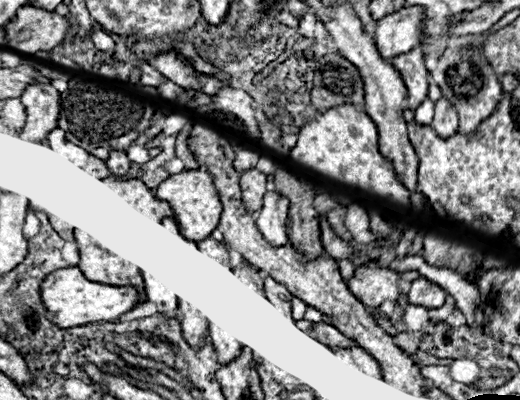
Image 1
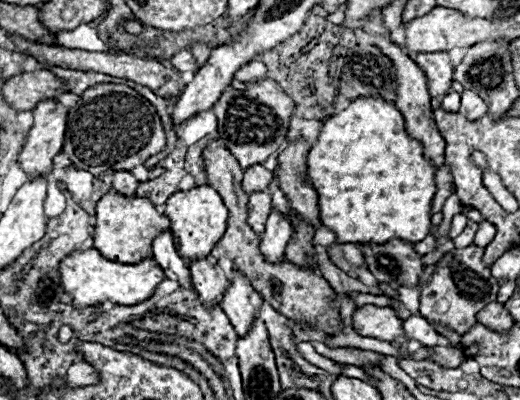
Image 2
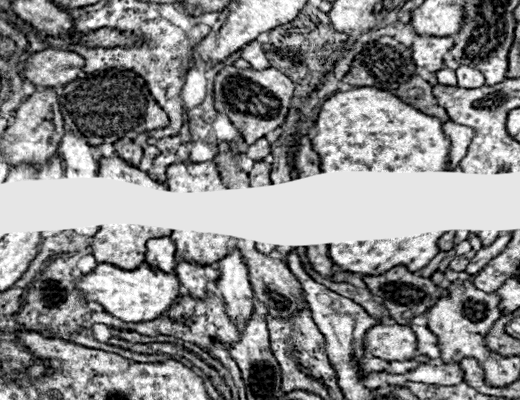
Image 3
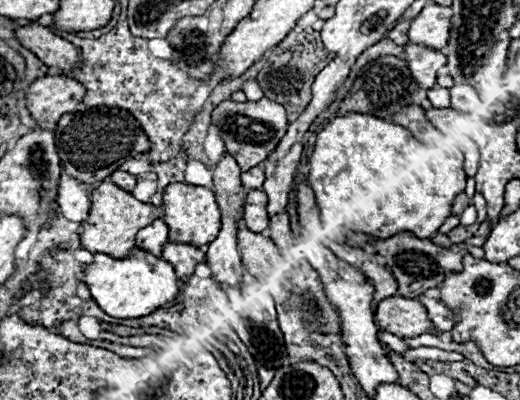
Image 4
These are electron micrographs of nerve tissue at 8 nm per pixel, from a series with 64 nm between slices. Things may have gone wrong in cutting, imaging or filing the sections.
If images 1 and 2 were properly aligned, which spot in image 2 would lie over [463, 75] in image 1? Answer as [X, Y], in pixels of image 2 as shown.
[487, 79]

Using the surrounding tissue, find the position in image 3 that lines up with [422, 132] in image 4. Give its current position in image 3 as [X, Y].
[427, 103]

